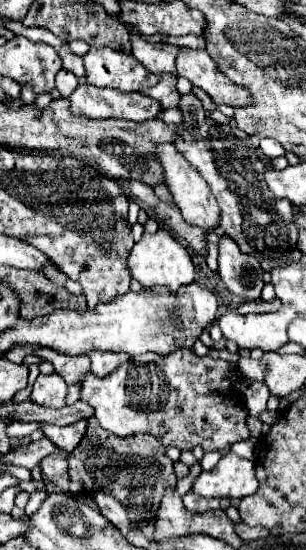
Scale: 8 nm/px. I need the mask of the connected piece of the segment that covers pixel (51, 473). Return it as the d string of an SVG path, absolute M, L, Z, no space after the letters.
M57 453L59 457L57 459L49 459L47 461L41 461L41 467L43 467L43 475L53 483L57 485L59 489L63 489L65 493L69 491L69 475L67 475L67 455L65 453Z

